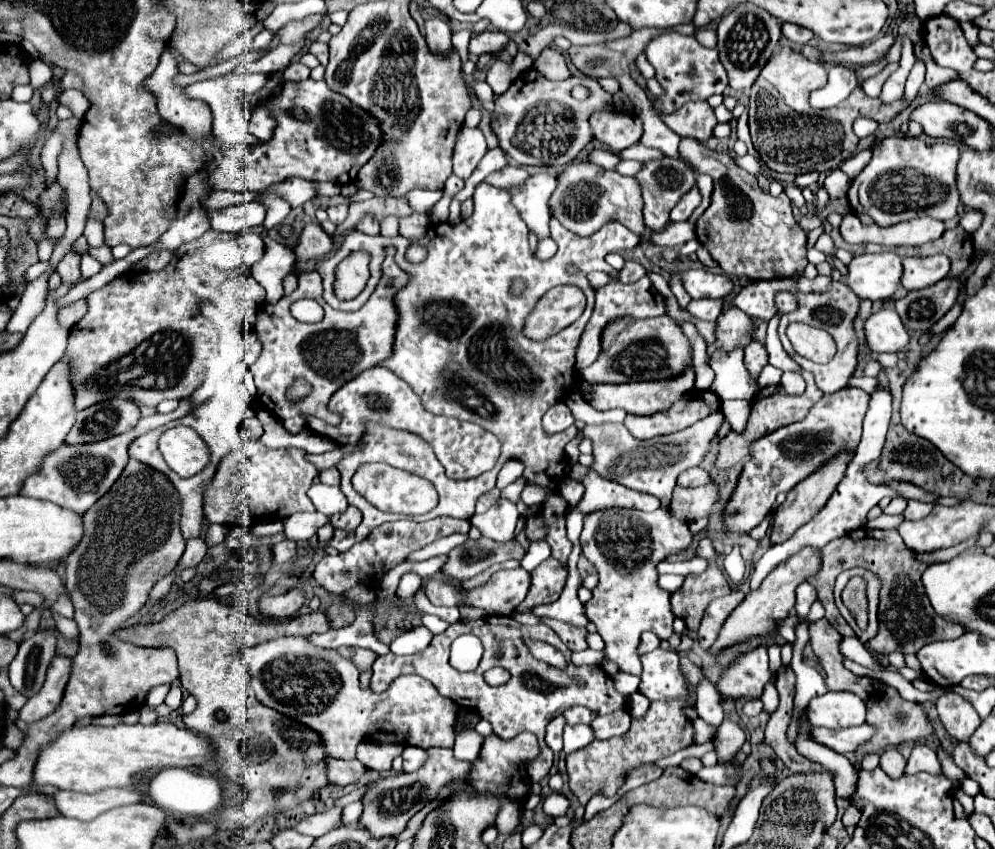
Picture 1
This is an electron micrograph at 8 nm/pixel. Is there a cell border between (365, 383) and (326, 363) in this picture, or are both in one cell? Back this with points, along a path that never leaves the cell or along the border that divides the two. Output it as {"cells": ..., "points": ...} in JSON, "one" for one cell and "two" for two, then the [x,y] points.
{"cells":"two","points":[[328,409],[329,401],[335,391],[338,391],[351,379],[358,377],[363,371],[380,366]]}

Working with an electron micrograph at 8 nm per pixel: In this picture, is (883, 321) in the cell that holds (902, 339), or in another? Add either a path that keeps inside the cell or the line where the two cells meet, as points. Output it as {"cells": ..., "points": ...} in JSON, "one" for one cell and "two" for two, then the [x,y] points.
{"cells":"one","points":[[897,339]]}

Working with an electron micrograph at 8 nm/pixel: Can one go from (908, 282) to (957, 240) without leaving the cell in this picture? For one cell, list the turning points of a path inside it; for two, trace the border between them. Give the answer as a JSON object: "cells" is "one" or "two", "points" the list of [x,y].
{"cells":"two","points":[[902,256],[931,256],[936,254],[943,254],[944,256],[948,257],[948,260],[951,260],[951,268],[949,274],[947,275],[947,278]]}

